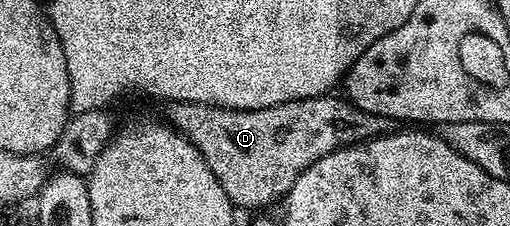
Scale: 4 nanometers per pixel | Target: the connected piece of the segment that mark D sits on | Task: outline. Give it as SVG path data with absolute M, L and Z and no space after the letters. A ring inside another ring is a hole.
M328 93L326 95L318 95L312 99L298 99L297 101L289 101L288 103L273 105L272 107L257 109L256 111L235 111L232 107L214 107L208 103L194 103L193 101L168 102L166 104L167 116L165 116L165 119L170 126L182 133L184 137L199 150L201 157L205 157L209 169L213 169L213 177L217 177L217 181L221 181L221 189L225 189L225 193L229 196L232 204L234 204L236 208L263 207L259 209L267 209L270 203L275 203L278 199L280 202L280 200L289 194L291 192L291 186L297 181L297 177L301 177L301 173L305 173L305 169L309 169L309 165L313 165L319 161L321 157L325 157L329 153L333 153L342 147L351 147L355 143L366 143L367 140L376 139L377 136L388 134L388 132L392 130L393 120L389 117L381 117L380 115L363 111L357 105L353 105L350 99L346 97L340 97L340 99L338 99L337 96L338 94Z

